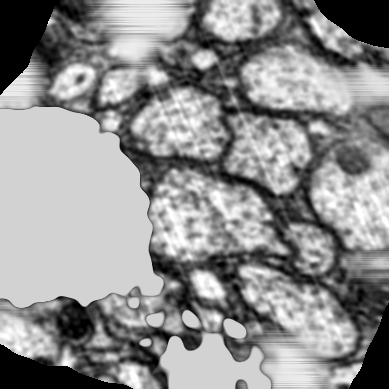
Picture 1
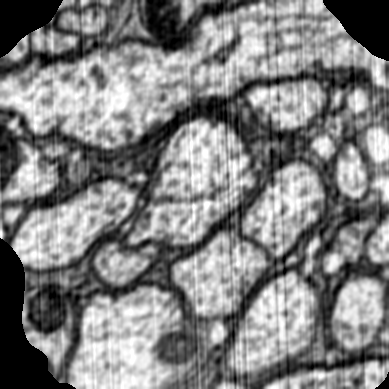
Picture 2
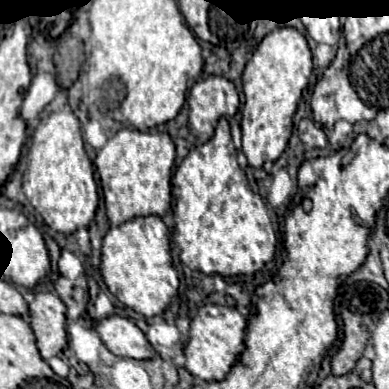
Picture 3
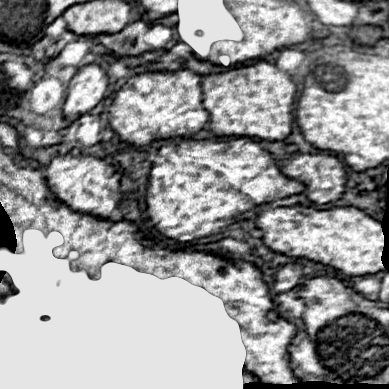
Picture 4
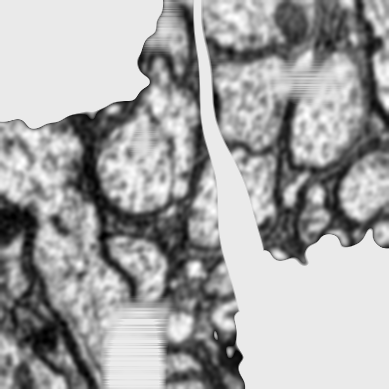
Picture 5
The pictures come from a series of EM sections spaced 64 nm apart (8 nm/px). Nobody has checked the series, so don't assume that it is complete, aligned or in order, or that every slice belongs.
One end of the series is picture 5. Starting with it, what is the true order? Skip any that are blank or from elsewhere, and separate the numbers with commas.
5, 2, 4, 3, 1

